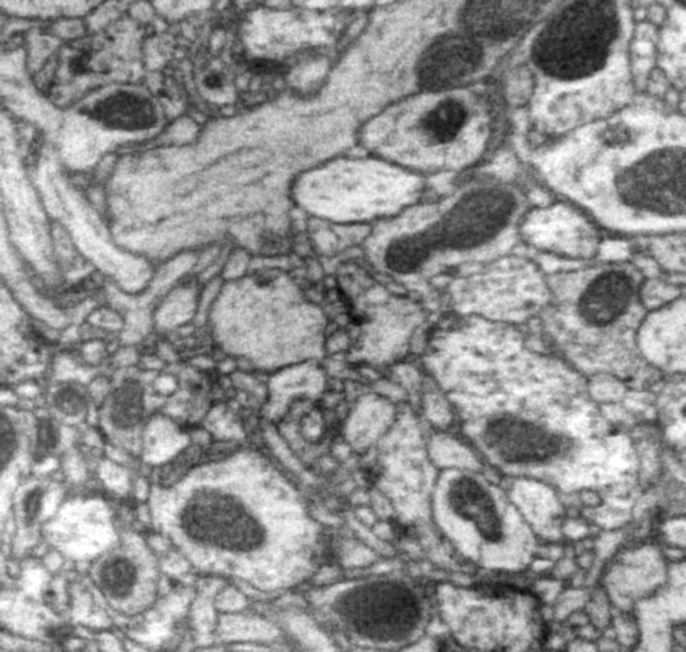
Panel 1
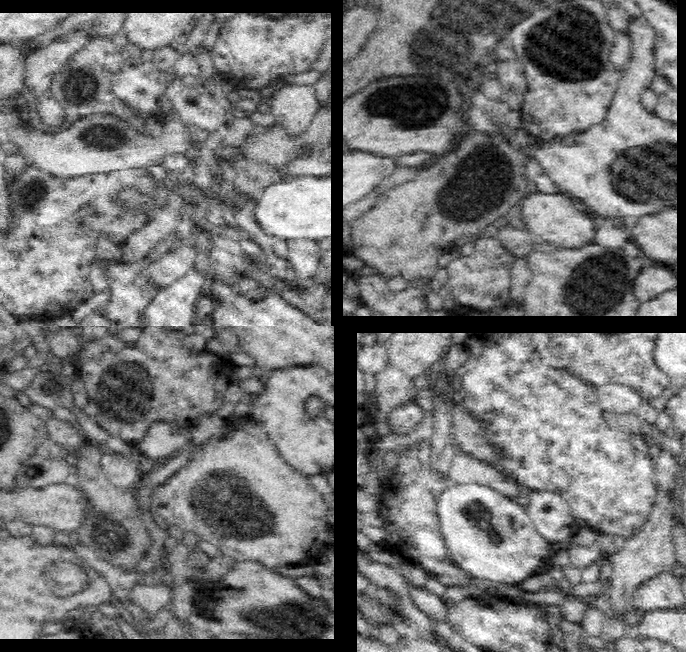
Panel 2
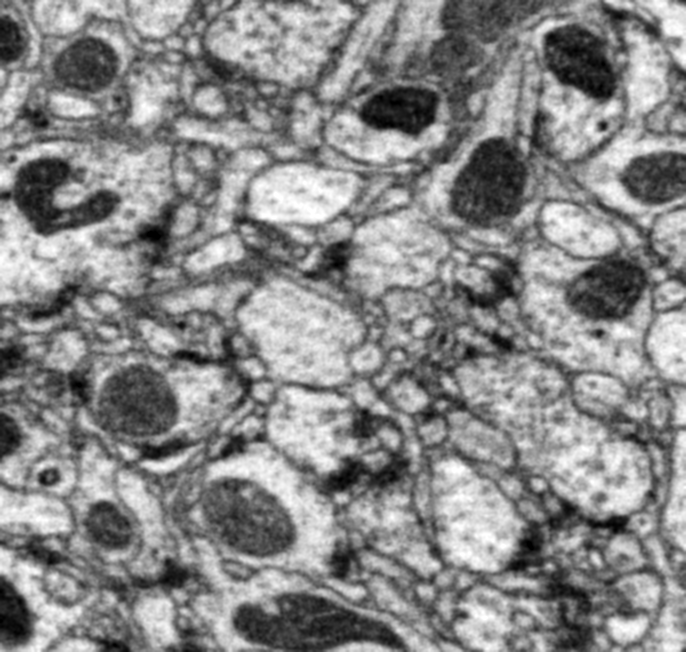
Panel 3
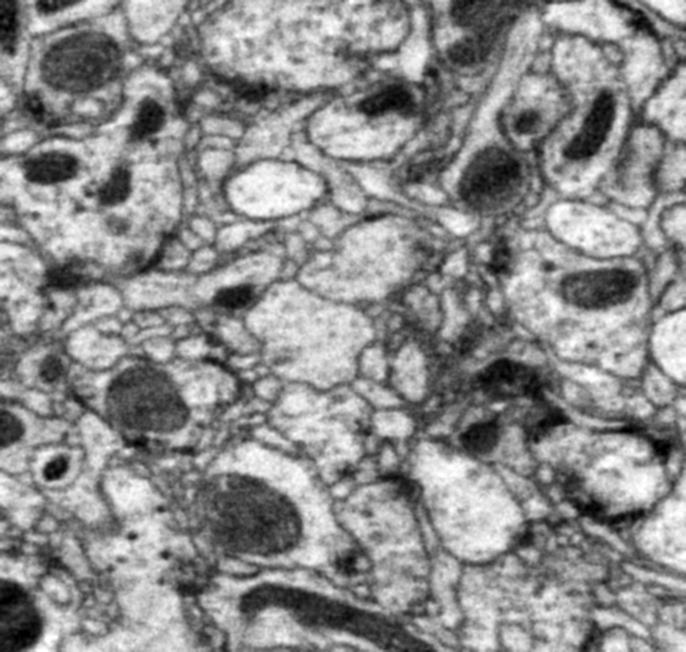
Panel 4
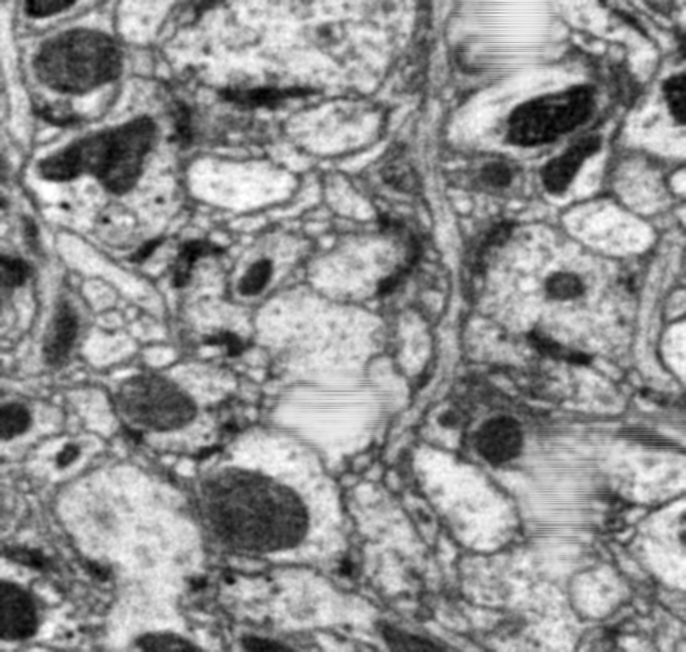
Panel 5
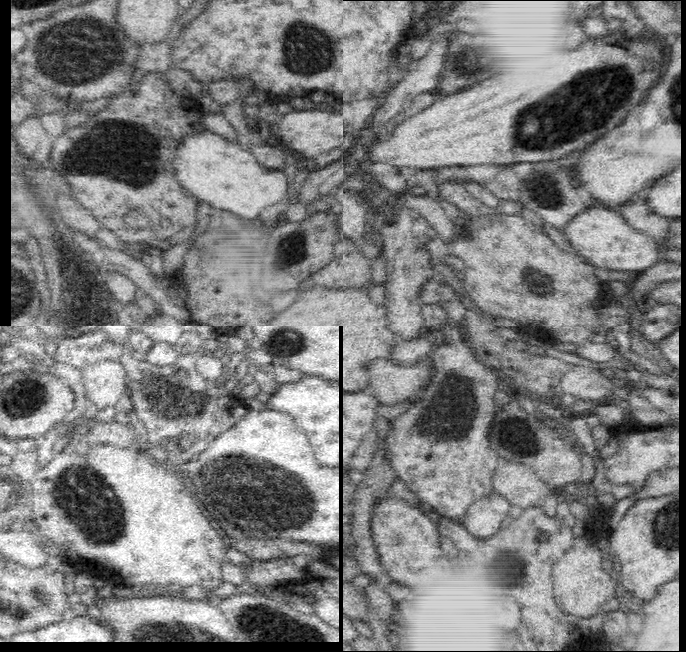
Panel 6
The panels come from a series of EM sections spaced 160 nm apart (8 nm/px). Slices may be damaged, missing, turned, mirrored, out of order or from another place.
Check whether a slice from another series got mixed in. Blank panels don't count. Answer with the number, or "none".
none

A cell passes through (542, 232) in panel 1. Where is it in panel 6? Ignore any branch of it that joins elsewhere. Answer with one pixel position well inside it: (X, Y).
(603, 239)

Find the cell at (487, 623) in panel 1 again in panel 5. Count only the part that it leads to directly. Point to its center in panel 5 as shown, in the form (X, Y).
(531, 578)

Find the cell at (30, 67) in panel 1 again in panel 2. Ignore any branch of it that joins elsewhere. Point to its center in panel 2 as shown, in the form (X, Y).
(3, 65)

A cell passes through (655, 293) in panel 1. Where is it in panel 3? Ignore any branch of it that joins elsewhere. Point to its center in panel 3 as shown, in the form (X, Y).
(671, 294)

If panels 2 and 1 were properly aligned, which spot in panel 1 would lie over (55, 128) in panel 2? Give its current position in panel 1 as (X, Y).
(77, 101)

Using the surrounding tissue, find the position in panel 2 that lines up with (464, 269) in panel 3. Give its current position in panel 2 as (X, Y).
(455, 259)

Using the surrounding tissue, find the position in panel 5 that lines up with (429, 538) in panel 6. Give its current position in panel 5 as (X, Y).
(422, 545)

